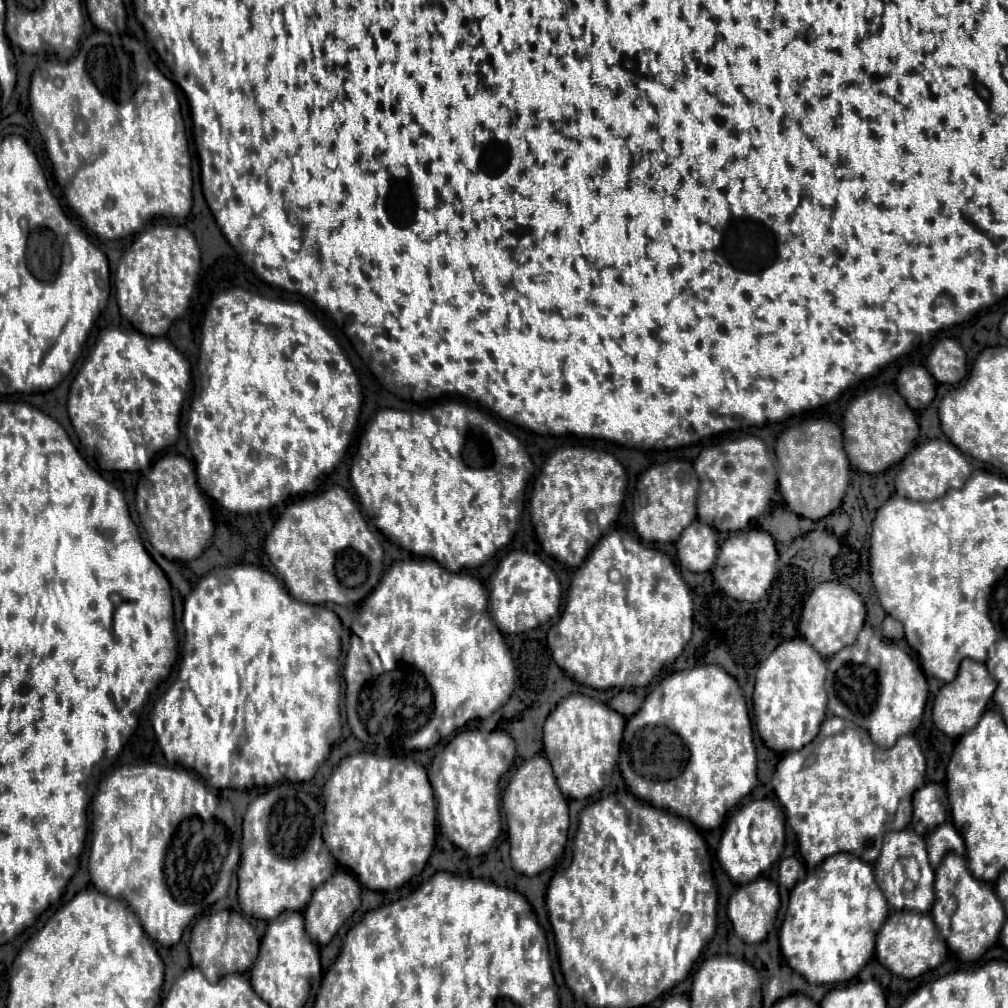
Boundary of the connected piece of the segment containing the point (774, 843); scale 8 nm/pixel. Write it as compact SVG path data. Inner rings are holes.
M757 799L741 805L731 817L717 851L719 863L735 883L751 883L767 871L783 853L785 845L785 813L771 799Z

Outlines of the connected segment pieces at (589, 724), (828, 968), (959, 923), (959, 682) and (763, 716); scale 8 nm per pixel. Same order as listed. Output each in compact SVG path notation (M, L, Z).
M581 693L565 697L549 713L543 725L543 751L551 761L557 785L567 799L585 799L605 787L619 761L624 727L623 715Z
M847 853L831 855L807 879L793 887L779 931L781 953L789 967L809 983L845 983L871 959L875 935L887 915L889 905L875 881L873 865Z
M955 853L945 855L935 871L935 905L931 917L949 949L965 961L977 961L997 941L1005 923L1005 911L995 891L985 881L975 879L967 867L967 859Z
M963 659L955 681L943 685L935 697L935 703L933 703L935 727L953 739L965 735L967 731L971 731L971 727L975 727L979 717L983 715L993 691L995 691L995 679L989 675L985 663L979 663L973 659Z
M795 637L789 641L783 641L757 669L755 675L755 691L753 691L753 713L755 713L755 725L757 731L765 743L765 747L773 749L775 753L787 753L787 751L799 751L807 743L815 739L819 733L819 727L827 713L827 695L823 689L825 683L825 659L803 639Z

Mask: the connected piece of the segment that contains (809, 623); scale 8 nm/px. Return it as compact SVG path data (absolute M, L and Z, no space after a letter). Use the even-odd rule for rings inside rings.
M825 581L813 589L813 593L807 597L801 613L801 623L799 623L799 633L823 655L831 657L843 647L855 643L857 633L861 631L865 623L865 603L863 599L845 585Z

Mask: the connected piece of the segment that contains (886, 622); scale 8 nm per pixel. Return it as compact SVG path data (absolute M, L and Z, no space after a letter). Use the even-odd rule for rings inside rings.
M887 615L883 619L883 623L881 623L881 633L889 641L899 641L899 639L903 639L903 625L897 619L893 619L893 617Z

